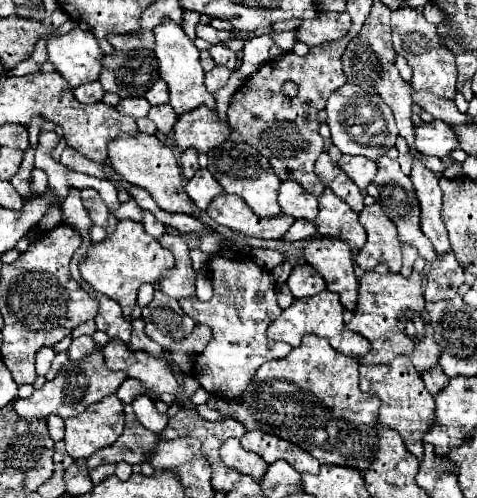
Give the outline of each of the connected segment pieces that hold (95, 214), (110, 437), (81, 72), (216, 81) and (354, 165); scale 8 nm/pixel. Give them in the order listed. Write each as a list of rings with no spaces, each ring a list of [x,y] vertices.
[[[81,189],[81,201],[83,201],[91,221],[101,227],[107,227],[107,205],[99,197],[99,193],[95,189]]]
[[[109,395],[77,417],[65,419],[65,447],[73,459],[87,459],[95,451],[113,445],[125,423],[123,403]]]
[[[75,27],[65,35],[49,35],[47,57],[73,89],[99,79],[103,51],[91,31]]]
[[[213,67],[213,69],[205,75],[205,85],[207,85],[209,89],[221,89],[221,87],[227,83],[229,77],[231,77],[231,71],[229,71],[227,67]]]
[[[343,155],[337,163],[359,189],[365,189],[369,185],[369,181],[373,179],[373,171],[375,169],[375,161],[365,159],[365,157],[353,157],[353,155]]]

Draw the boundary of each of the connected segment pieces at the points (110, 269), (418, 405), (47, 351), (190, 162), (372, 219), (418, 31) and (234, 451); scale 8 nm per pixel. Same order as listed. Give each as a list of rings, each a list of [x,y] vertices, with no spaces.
[[[121,219],[113,231],[99,243],[91,243],[87,255],[79,263],[81,277],[101,295],[117,301],[125,319],[131,321],[137,305],[137,289],[143,283],[157,283],[161,273],[173,265],[171,251],[165,251],[159,241],[145,233],[143,225],[131,219]]]
[[[395,357],[393,363],[385,363],[385,365],[361,365],[359,389],[363,393],[369,393],[381,399],[379,423],[385,427],[393,427],[401,435],[405,449],[421,461],[423,459],[423,435],[427,427],[431,427],[431,421],[433,421],[433,397],[425,389],[423,379],[415,371],[413,363],[407,357]]]
[[[43,347],[43,349],[37,351],[37,355],[35,355],[35,371],[37,371],[37,375],[47,373],[53,357],[55,357],[55,351],[51,347]]]
[[[187,149],[185,153],[181,153],[181,169],[183,169],[183,175],[187,179],[191,179],[195,175],[195,171],[199,169],[199,163],[197,163],[197,151],[195,149]]]
[[[373,203],[373,205],[365,207],[365,209],[359,213],[359,221],[361,221],[361,225],[363,225],[365,231],[367,231],[367,243],[365,243],[365,247],[363,247],[363,249],[357,253],[357,257],[355,257],[357,265],[359,265],[363,271],[371,271],[375,265],[385,263],[391,273],[397,273],[397,271],[401,269],[401,249],[399,249],[397,229],[395,229],[393,221],[383,213],[383,209],[381,209],[379,203]]]
[[[407,5],[393,11],[391,25],[393,25],[393,47],[395,47],[397,55],[405,57],[409,67],[413,69],[411,87],[431,91],[445,99],[453,99],[457,93],[457,89],[455,89],[455,83],[457,83],[455,55],[449,49],[445,49],[443,43],[439,41],[437,25],[427,23],[421,11],[407,7]]]
[[[227,439],[227,443],[221,445],[221,459],[237,469],[239,473],[243,475],[251,475],[255,481],[261,481],[265,471],[267,471],[267,463],[259,457],[259,455],[253,455],[249,451],[245,451],[239,443],[239,439]]]

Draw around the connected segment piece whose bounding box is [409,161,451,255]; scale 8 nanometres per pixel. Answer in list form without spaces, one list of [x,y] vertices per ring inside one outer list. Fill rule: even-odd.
[[[421,161],[413,163],[411,171],[411,181],[415,185],[415,193],[419,199],[421,207],[421,231],[431,239],[435,251],[443,255],[445,251],[451,249],[447,231],[441,219],[441,191],[437,183],[437,175],[433,175],[427,167],[423,167]]]

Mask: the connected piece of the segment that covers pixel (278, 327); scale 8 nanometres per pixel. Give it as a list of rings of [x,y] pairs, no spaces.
[[[321,291],[321,295],[313,295],[309,299],[295,299],[293,305],[289,309],[283,311],[283,315],[279,315],[267,329],[267,337],[273,341],[285,341],[291,347],[297,347],[301,343],[301,337],[305,333],[313,333],[317,337],[325,337],[333,349],[337,349],[339,353],[345,355],[353,355],[353,357],[361,357],[371,349],[371,343],[367,339],[361,339],[361,335],[345,329],[343,323],[343,307],[339,303],[339,295],[331,293],[331,291]]]

